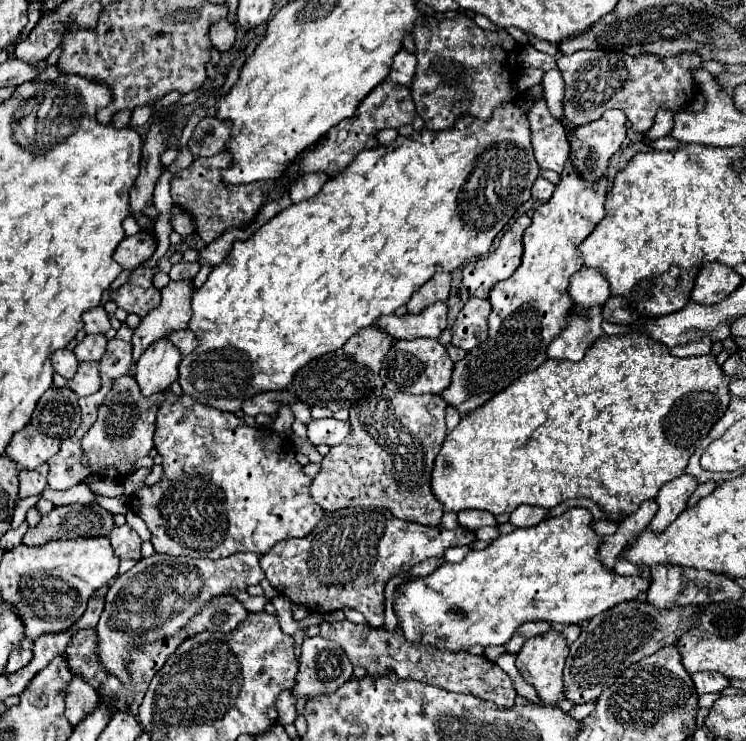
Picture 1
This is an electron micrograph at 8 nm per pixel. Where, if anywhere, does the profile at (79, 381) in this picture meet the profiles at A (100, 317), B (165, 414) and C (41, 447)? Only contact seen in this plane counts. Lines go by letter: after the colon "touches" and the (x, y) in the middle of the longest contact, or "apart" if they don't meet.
A: apart
B: apart
C: touches (73, 391)

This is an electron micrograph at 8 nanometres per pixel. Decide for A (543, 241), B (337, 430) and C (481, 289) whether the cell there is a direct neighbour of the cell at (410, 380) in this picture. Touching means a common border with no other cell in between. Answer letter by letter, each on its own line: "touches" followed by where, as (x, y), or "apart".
A: touches (450, 379)
B: apart
C: apart

